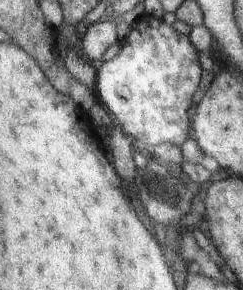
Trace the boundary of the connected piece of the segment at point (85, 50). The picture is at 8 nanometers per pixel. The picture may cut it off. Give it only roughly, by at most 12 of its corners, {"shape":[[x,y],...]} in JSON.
{"shape":[[102,19],[87,27],[78,45],[91,64],[118,42],[116,24]]}

